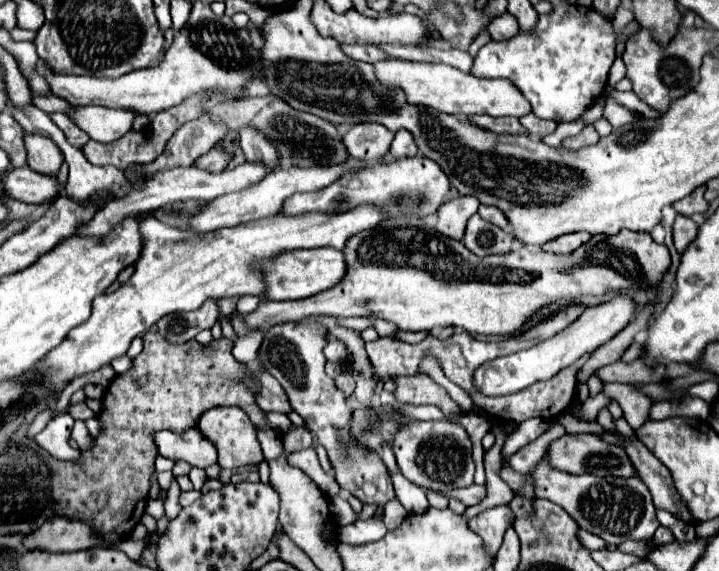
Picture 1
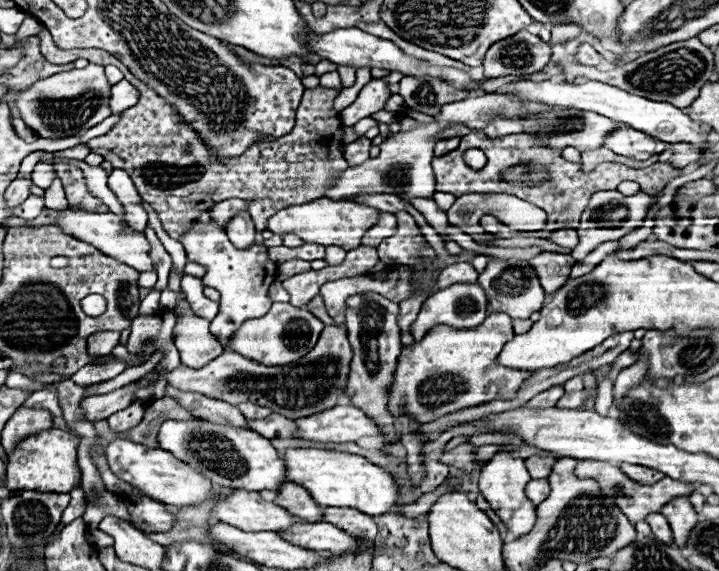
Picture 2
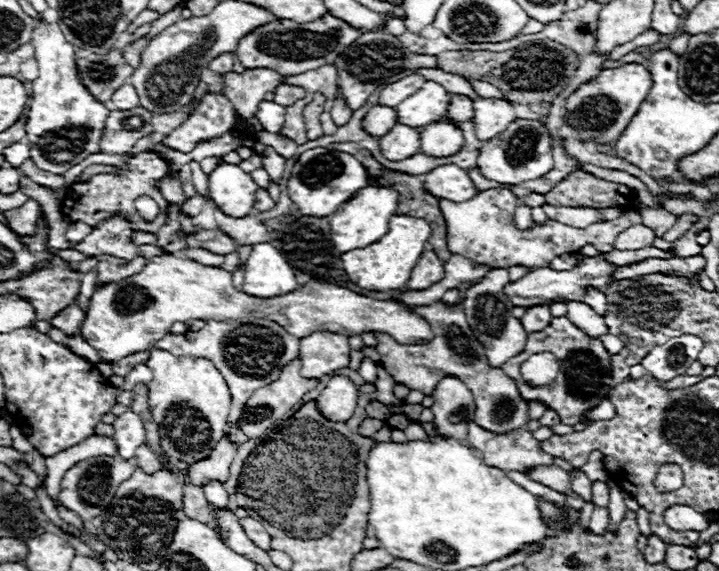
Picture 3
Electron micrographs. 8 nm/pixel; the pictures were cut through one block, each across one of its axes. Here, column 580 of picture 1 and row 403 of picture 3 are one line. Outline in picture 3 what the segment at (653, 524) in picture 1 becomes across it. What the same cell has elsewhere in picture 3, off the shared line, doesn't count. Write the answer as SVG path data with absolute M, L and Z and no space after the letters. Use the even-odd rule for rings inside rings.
M442 302L430 304L430 306L418 306L414 308L416 314L422 318L428 318L428 324L432 326L434 338L426 344L398 344L388 334L374 334L378 340L376 350L382 356L382 364L388 370L388 374L396 380L396 384L402 384L410 390L420 390L422 394L430 396L432 388L440 378L454 374L460 378L474 394L474 422L496 434L504 434L510 430L522 428L528 418L528 402L520 398L516 382L504 374L502 368L492 368L486 360L486 350L474 336L472 328L466 322L466 316L460 308L448 308Z

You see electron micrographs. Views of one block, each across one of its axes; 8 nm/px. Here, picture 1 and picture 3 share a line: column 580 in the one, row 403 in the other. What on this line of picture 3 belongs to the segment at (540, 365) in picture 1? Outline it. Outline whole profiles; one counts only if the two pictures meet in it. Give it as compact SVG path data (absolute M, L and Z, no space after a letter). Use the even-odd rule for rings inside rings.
M332 376L314 402L318 412L330 422L346 422L354 414L356 400L358 388L346 376Z

